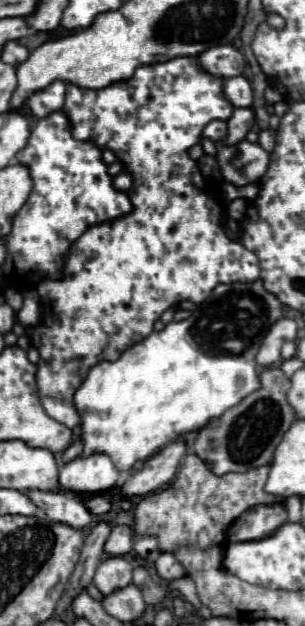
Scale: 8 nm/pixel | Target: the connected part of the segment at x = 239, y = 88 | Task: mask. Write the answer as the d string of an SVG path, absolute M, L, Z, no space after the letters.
M243 75L231 77L225 81L225 95L229 97L229 101L235 107L251 107L253 105L253 89Z

